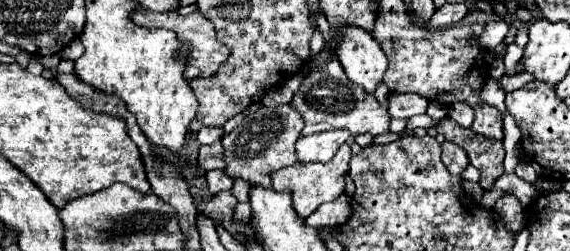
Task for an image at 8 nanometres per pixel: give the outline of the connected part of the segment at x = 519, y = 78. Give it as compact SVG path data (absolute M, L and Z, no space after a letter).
M523 71L523 73L517 73L513 77L503 75L499 81L501 81L501 85L503 85L505 91L515 91L515 89L521 89L525 83L531 83L533 81L533 75L529 75L529 73Z

